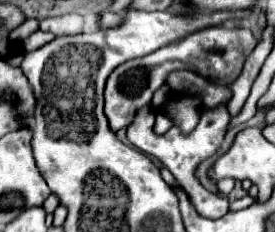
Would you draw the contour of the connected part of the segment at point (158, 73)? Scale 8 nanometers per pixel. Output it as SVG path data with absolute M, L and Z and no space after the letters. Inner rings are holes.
M222 24L222 26L208 26L206 30L188 34L186 38L180 38L178 42L162 46L148 56L120 64L110 74L106 82L106 92L104 92L104 98L106 98L104 112L110 122L110 128L114 132L118 132L120 128L126 128L134 120L136 112L142 106L150 104L152 94L166 82L166 76L174 70L194 70L196 74L202 74L206 80L214 84L232 84L238 78L242 64L254 50L254 46L256 46L256 40L248 28Z

